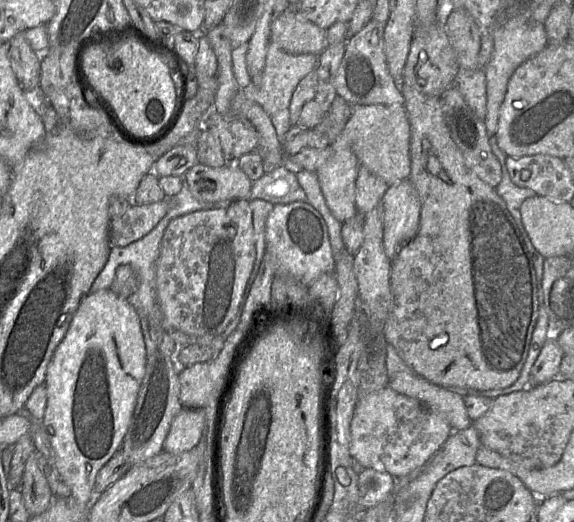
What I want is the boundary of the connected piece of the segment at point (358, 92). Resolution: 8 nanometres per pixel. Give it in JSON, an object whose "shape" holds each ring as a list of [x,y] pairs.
{"shape":[[[371,19],[358,33],[348,38],[334,79],[338,96],[351,105],[404,106],[399,84],[390,75],[384,52],[384,25]]]}

